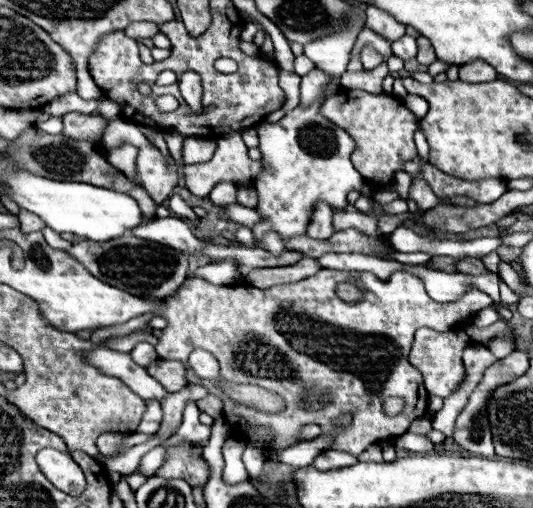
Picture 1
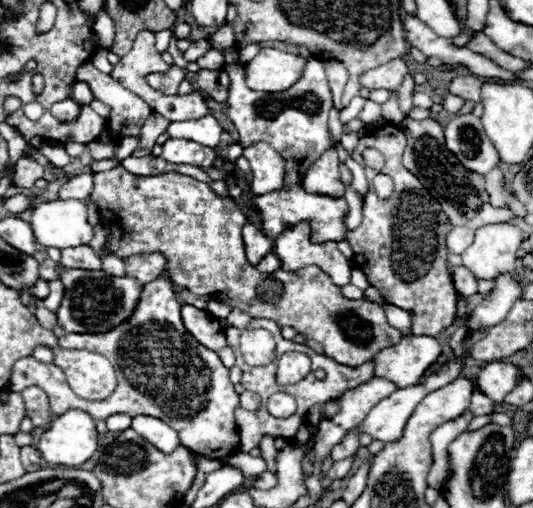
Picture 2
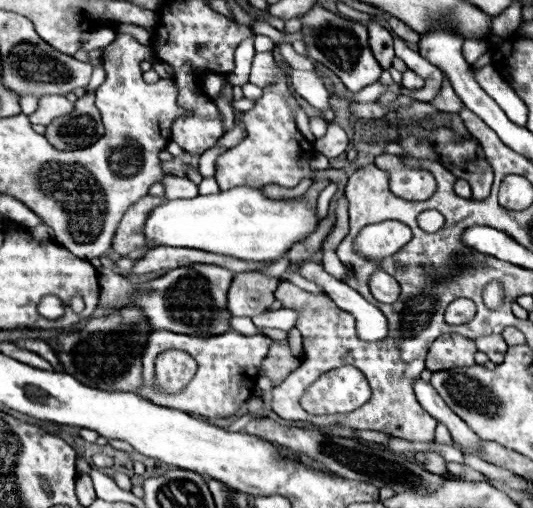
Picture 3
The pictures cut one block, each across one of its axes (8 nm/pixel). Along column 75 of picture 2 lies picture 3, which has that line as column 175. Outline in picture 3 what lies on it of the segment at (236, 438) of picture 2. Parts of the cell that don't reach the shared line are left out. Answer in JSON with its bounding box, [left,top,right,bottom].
[138,330,270,418]

